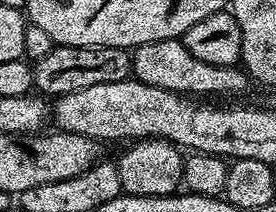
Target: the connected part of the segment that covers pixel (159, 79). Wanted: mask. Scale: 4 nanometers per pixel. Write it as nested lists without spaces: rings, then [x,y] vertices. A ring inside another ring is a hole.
[[[184,39],[160,40],[147,42],[143,46],[132,49],[132,75],[147,86],[159,86],[159,90],[180,92],[190,98],[209,98],[215,96],[237,96],[245,92],[251,85],[251,77],[244,67],[237,64],[215,66],[211,62],[203,62],[203,58],[195,58],[191,50],[187,50]]]

